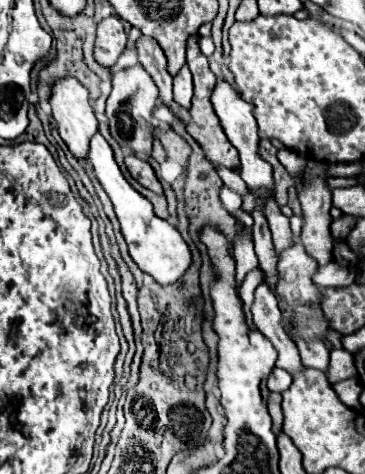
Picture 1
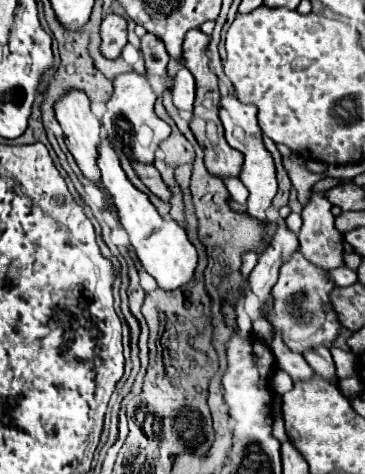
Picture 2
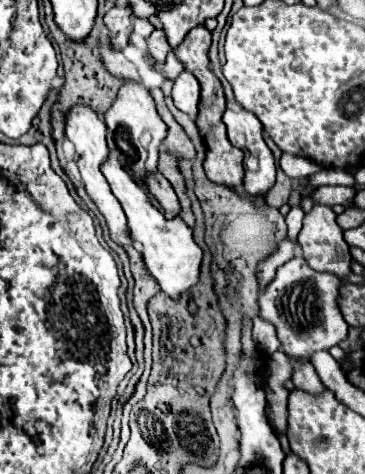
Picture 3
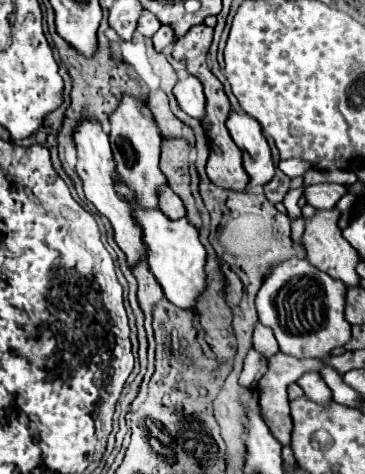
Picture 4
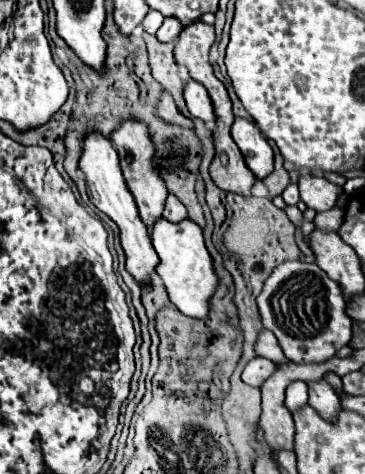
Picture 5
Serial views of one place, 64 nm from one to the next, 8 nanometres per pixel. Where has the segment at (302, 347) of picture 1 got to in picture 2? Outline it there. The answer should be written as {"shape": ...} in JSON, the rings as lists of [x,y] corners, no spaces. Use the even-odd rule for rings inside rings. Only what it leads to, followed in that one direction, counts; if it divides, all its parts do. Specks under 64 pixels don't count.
{"shape":[[[318,346],[318,348],[312,348],[312,350],[306,350],[304,354],[304,360],[310,364],[310,368],[324,376],[326,380],[330,380],[332,384],[338,384],[338,378],[334,374],[334,362],[332,362],[332,356],[330,356],[330,350],[326,346]]]}

